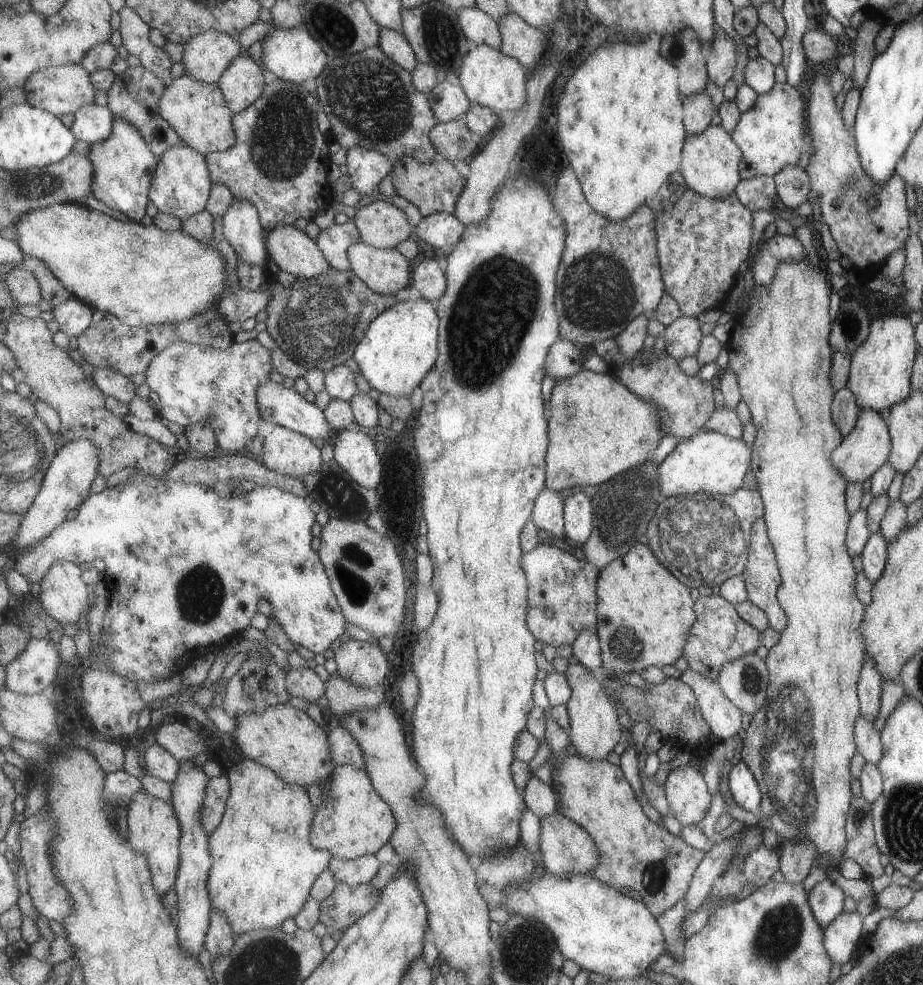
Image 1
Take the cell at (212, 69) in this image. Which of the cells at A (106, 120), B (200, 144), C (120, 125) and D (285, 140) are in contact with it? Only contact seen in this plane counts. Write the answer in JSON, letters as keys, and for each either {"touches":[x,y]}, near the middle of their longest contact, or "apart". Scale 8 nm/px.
{"A":"apart","B":{"touches":[199,80]},"C":"apart","D":"apart"}

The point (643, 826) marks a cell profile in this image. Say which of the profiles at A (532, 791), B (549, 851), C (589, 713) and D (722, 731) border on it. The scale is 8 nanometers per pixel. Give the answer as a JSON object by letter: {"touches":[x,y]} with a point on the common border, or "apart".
{"A":{"touches":[555,800]},"B":{"touches":[588,835]},"C":{"touches":[588,759]},"D":"apart"}

